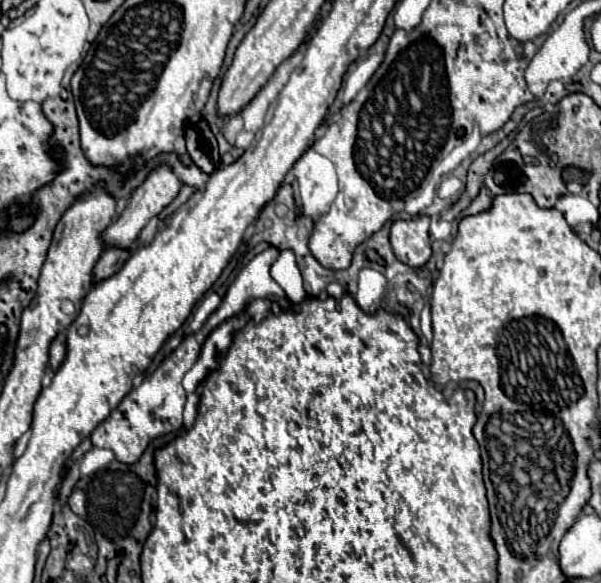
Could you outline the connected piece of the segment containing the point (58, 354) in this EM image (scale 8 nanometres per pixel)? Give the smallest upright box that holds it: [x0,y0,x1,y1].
[49,339,66,372]

